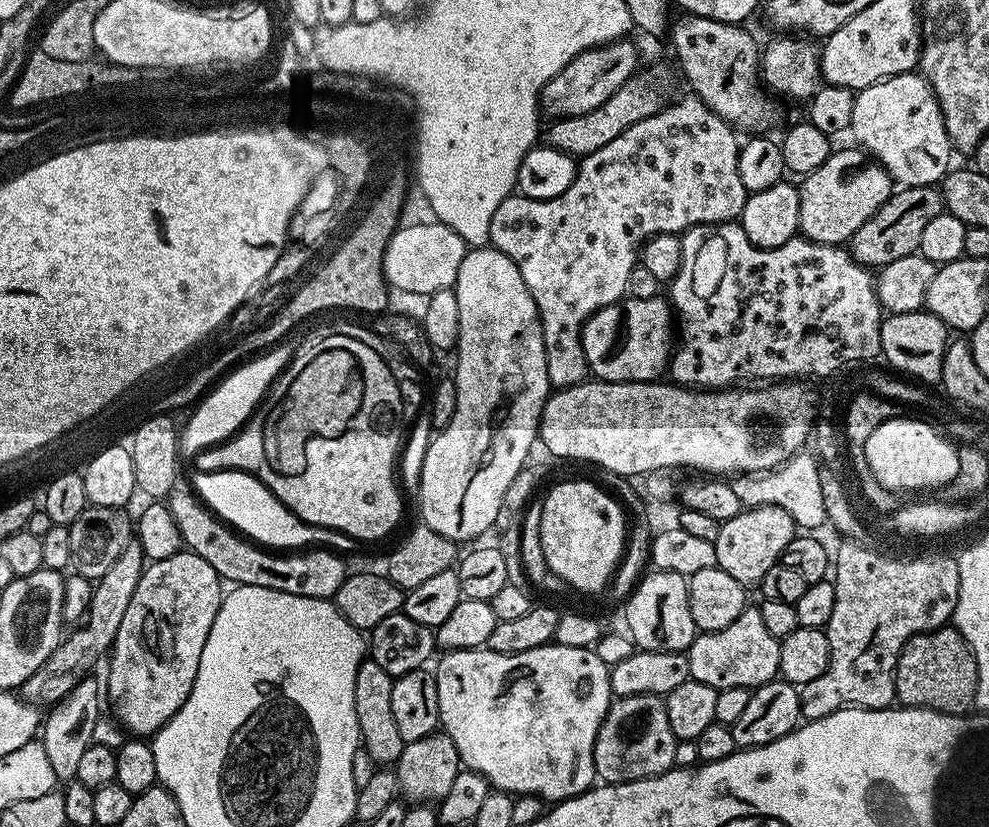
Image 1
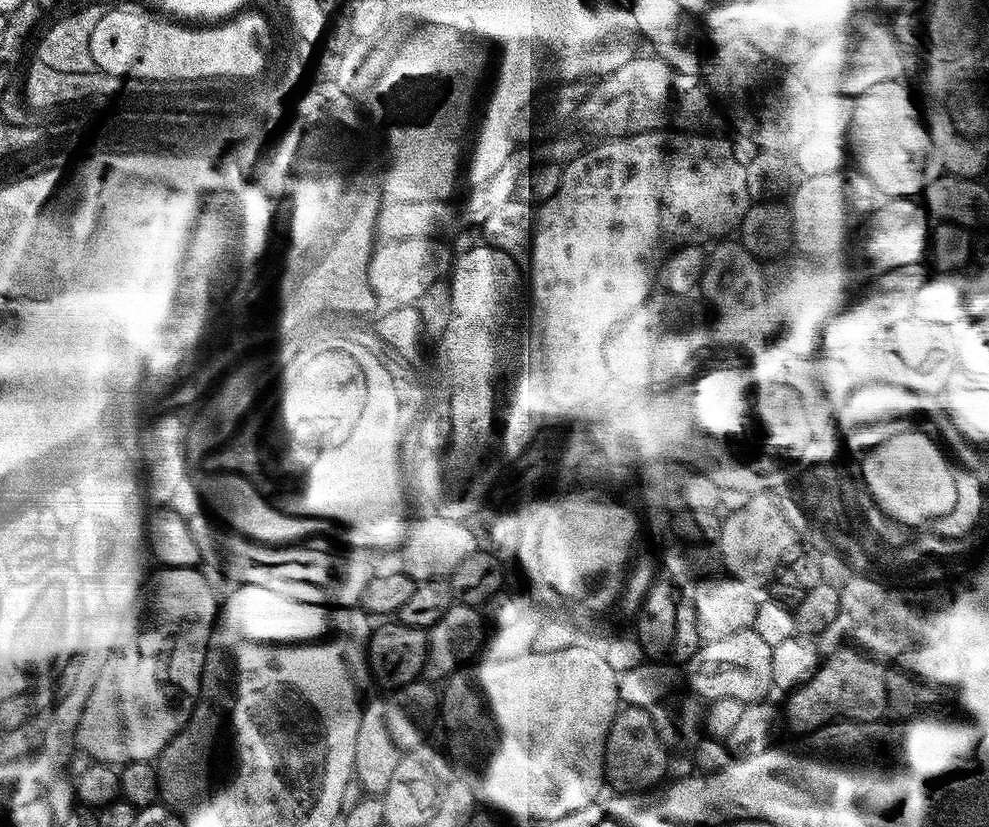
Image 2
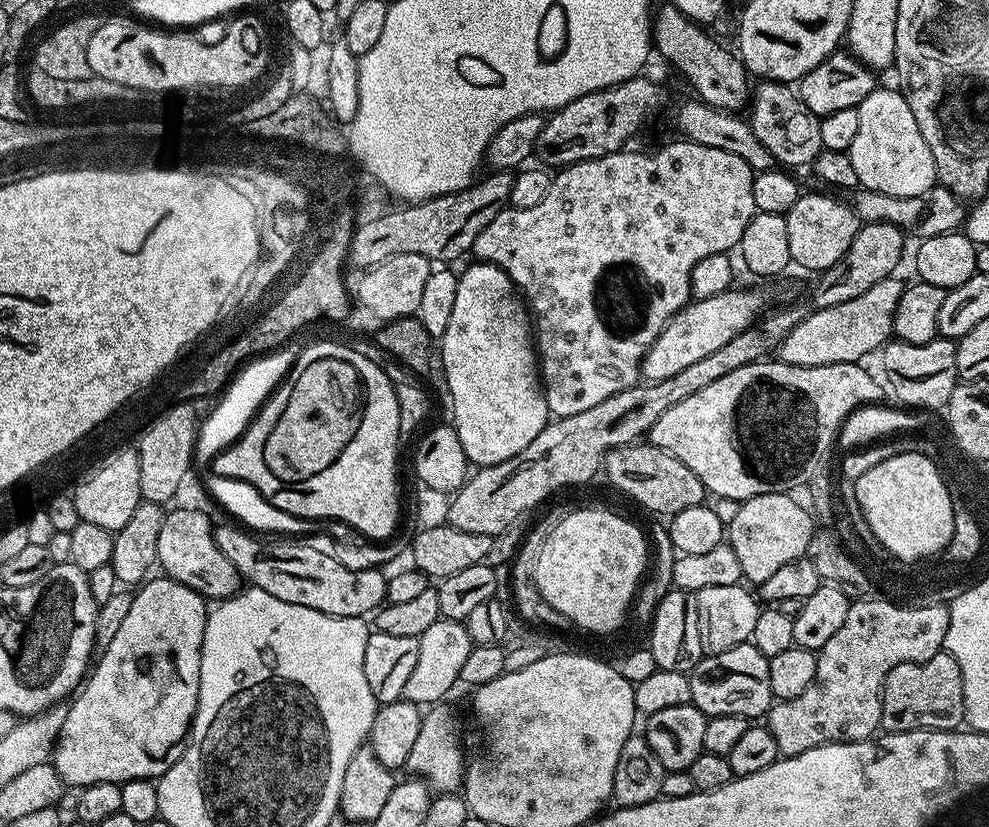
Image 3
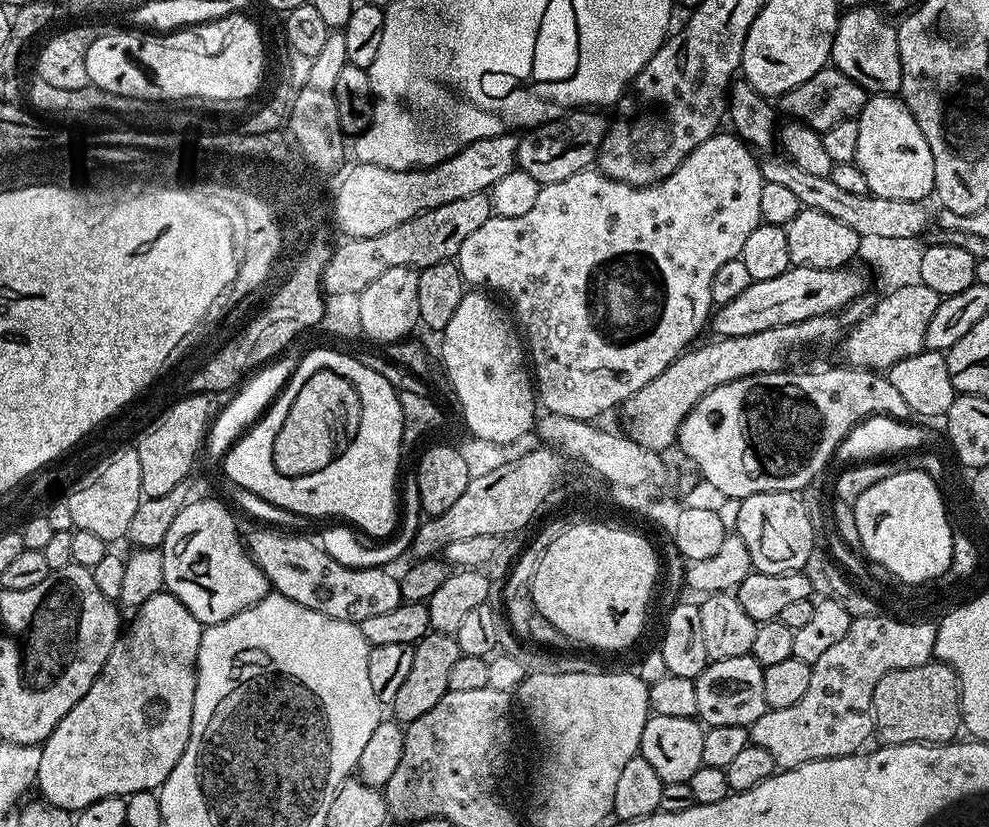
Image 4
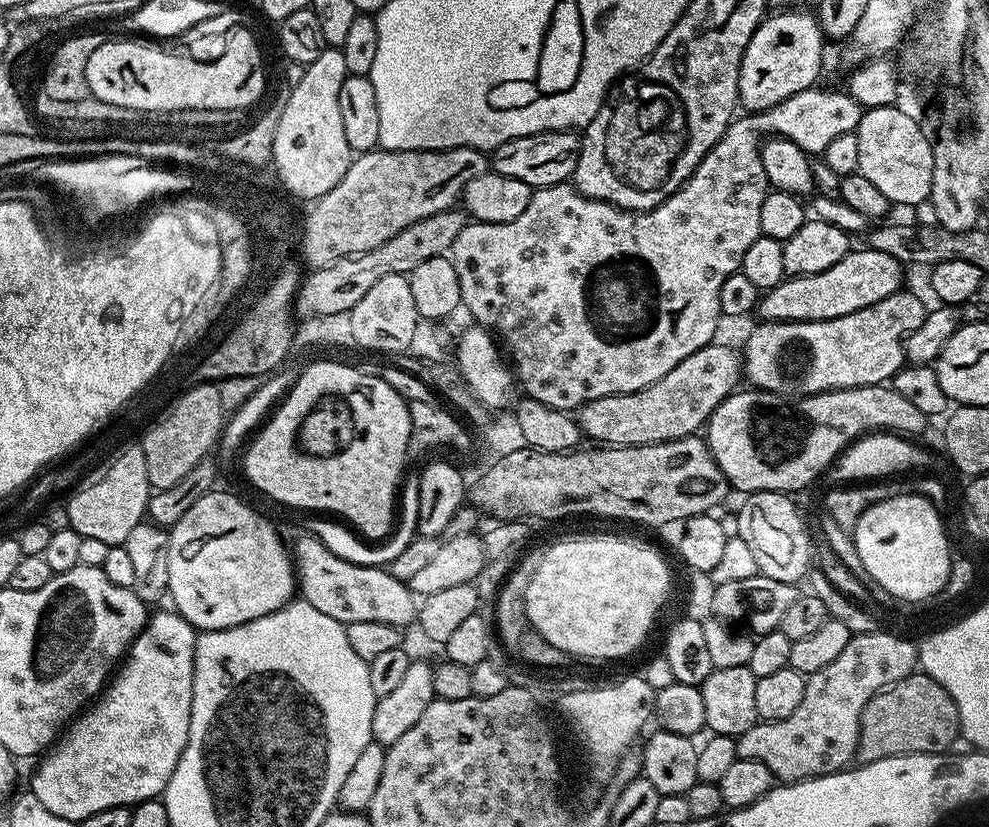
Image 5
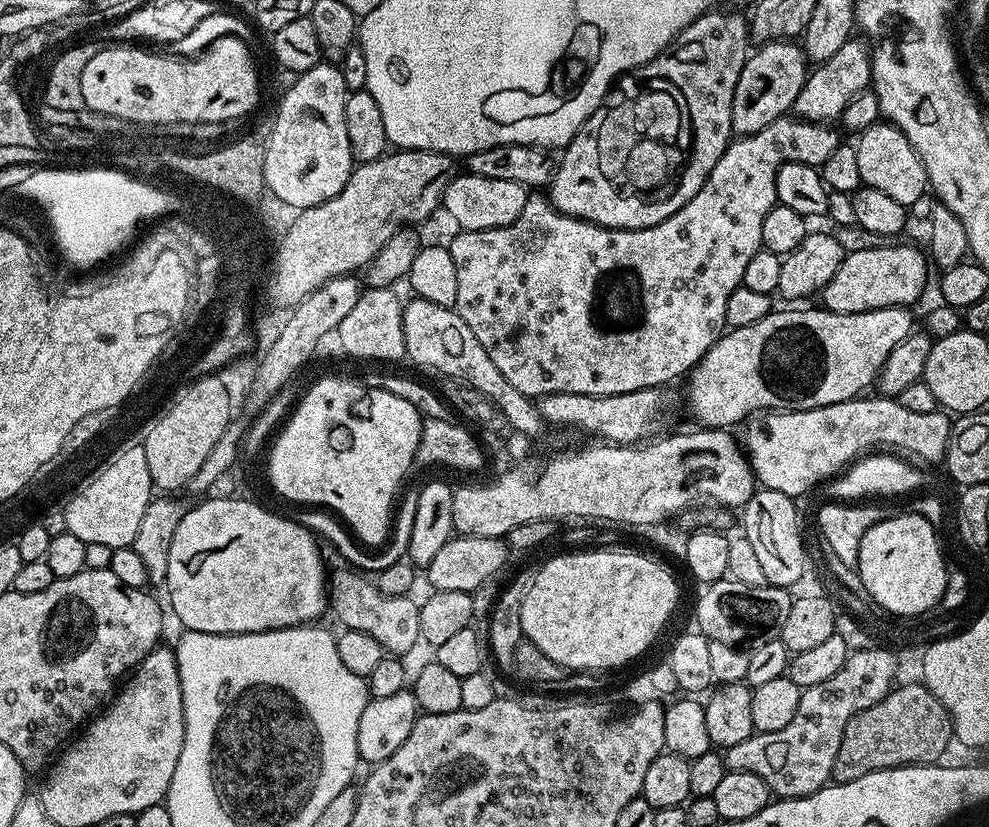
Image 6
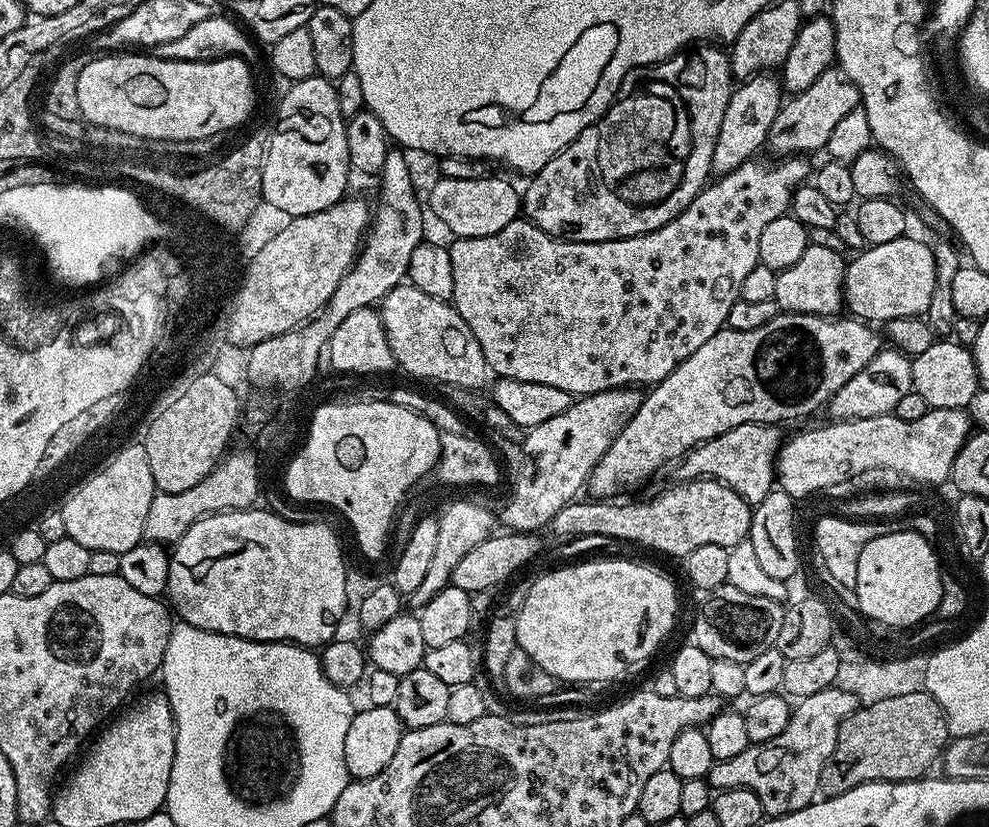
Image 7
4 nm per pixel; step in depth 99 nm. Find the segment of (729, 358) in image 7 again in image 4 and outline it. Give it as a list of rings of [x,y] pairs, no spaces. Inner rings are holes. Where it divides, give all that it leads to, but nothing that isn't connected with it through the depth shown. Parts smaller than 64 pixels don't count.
[[[922,283],[888,290],[883,295],[881,300],[873,303],[870,312],[847,329],[843,337],[844,356],[848,359],[845,361],[851,367],[887,370],[902,358],[925,351],[926,326],[930,326],[930,318],[934,318],[942,297]]]

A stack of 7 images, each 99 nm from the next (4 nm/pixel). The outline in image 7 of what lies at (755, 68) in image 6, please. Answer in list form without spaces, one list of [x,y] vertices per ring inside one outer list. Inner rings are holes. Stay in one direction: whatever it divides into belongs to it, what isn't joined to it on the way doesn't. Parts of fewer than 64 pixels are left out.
[[[756,74],[745,79],[744,84],[733,91],[730,102],[726,106],[726,114],[722,114],[722,126],[718,126],[718,142],[714,142],[712,155],[712,172],[723,174],[734,170],[745,160],[753,159],[761,147],[767,145],[768,136],[774,126],[774,118],[780,112],[782,103],[782,84],[772,74]]]

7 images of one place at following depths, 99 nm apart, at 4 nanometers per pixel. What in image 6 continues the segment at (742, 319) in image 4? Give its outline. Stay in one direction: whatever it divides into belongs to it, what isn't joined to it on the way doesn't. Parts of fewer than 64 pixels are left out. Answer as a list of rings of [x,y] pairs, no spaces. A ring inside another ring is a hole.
[[[884,242],[874,249],[860,246],[857,252],[849,251],[842,266],[838,266],[838,274],[826,282],[823,307],[829,312],[873,312],[876,308],[912,306],[928,284],[930,260],[923,251],[896,243],[900,242]]]

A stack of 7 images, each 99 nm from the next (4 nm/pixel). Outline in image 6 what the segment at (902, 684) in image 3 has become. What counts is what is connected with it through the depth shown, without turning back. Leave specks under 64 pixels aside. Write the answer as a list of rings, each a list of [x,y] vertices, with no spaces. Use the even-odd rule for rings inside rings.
[[[920,682],[904,684],[901,688],[899,685],[874,702],[874,706],[850,718],[842,746],[838,748],[832,780],[845,784],[878,770],[906,768],[909,764],[934,764],[953,740],[952,717],[939,698]]]

